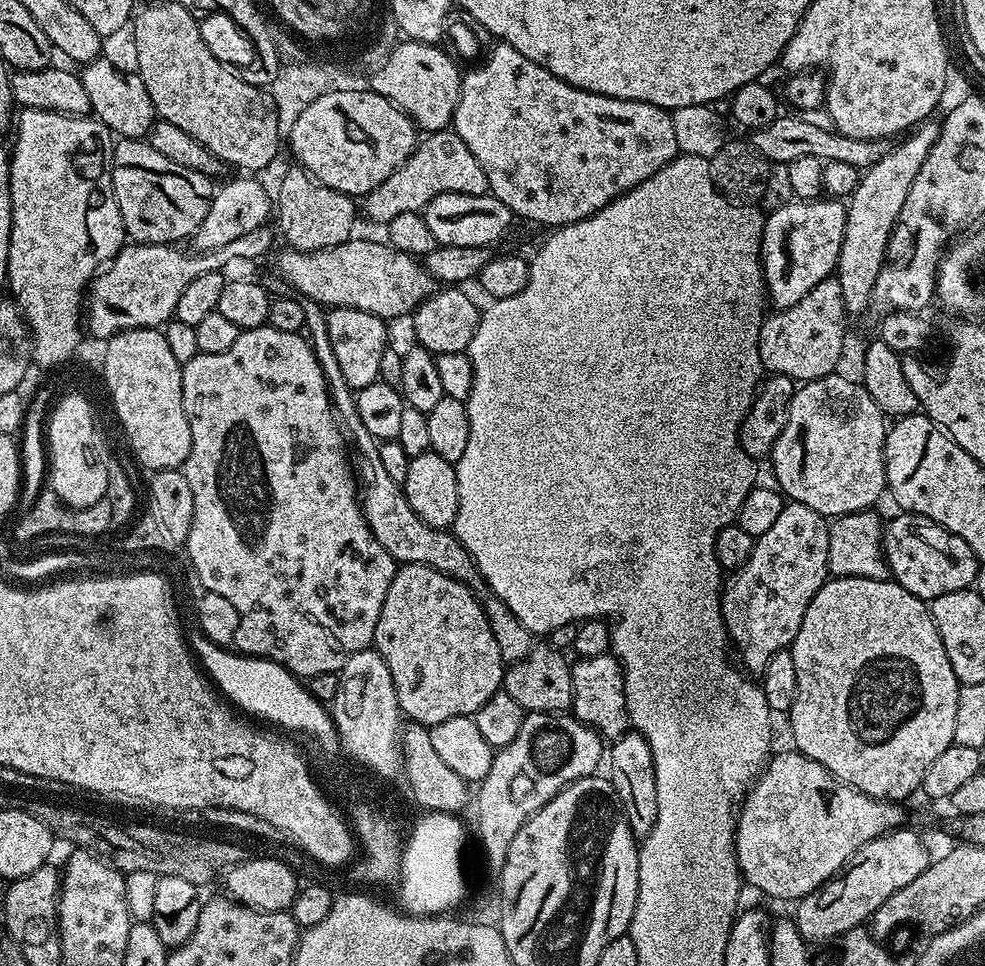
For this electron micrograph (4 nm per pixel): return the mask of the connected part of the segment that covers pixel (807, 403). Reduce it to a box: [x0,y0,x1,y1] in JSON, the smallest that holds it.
[770,375,886,518]

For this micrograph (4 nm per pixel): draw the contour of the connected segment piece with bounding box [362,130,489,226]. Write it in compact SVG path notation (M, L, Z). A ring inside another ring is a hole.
M445 130L425 135L406 158L406 162L402 162L402 166L398 166L398 170L394 170L394 174L390 174L386 182L363 197L362 212L370 219L377 220L380 226L386 226L391 220L398 218L398 214L420 212L438 194L451 192L471 196L489 195L486 174L482 174L478 158L470 154L470 146L466 146L466 142L462 142L462 138L454 130Z

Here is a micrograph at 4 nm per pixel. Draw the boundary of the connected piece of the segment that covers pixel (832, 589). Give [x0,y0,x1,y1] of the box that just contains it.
[786,578,962,801]

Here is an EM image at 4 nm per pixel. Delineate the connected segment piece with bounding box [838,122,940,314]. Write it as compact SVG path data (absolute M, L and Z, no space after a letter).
M921 123L911 135L904 138L909 138L909 140L901 139L899 141L901 144L893 152L892 149L885 151L882 159L861 175L860 185L853 190L850 199L847 201L846 215L848 221L844 227L844 241L842 242L838 265L838 279L842 286L845 313L863 312L864 314L869 311L872 287L881 279L880 267L883 266L884 255L888 252L888 239L891 238L892 234L894 235L894 225L899 216L899 211L902 210L902 204L906 201L906 196L911 184L914 182L915 175L924 168L926 158L931 154L931 148L935 146L935 142L939 138L940 124L932 123Z

